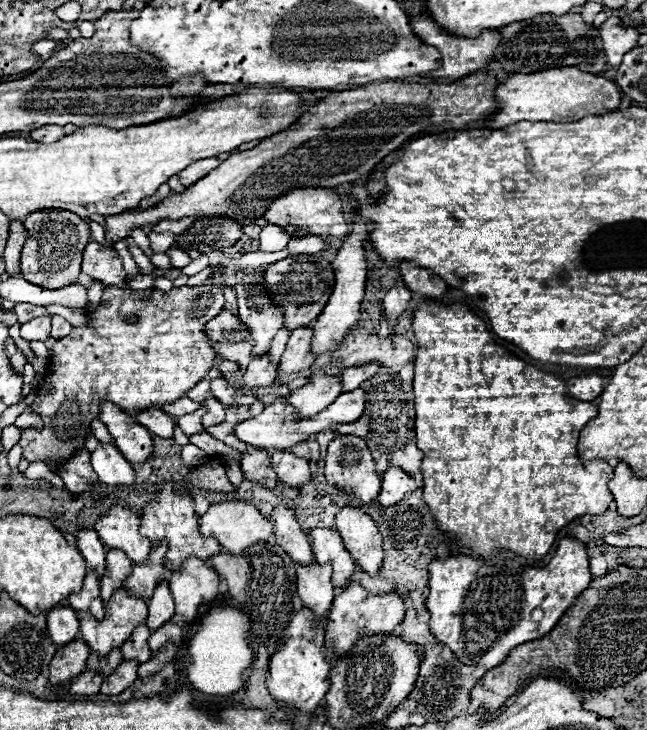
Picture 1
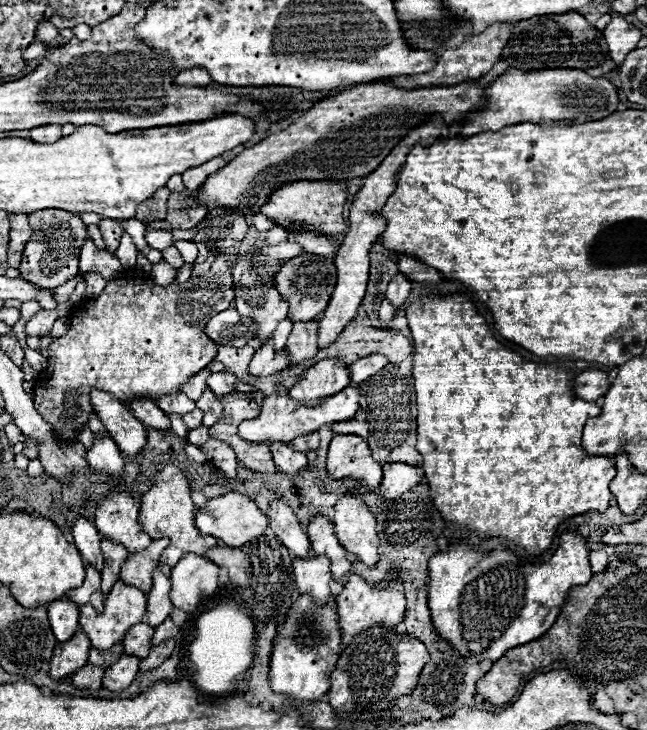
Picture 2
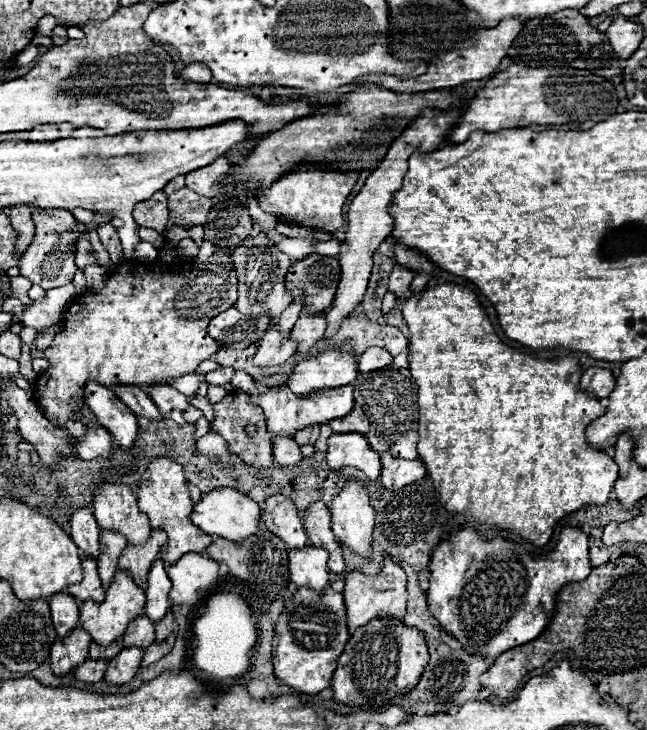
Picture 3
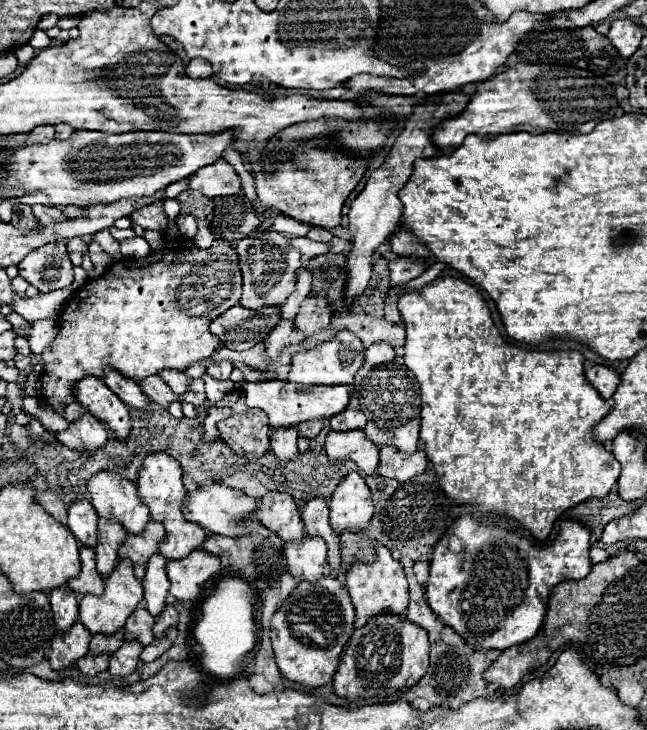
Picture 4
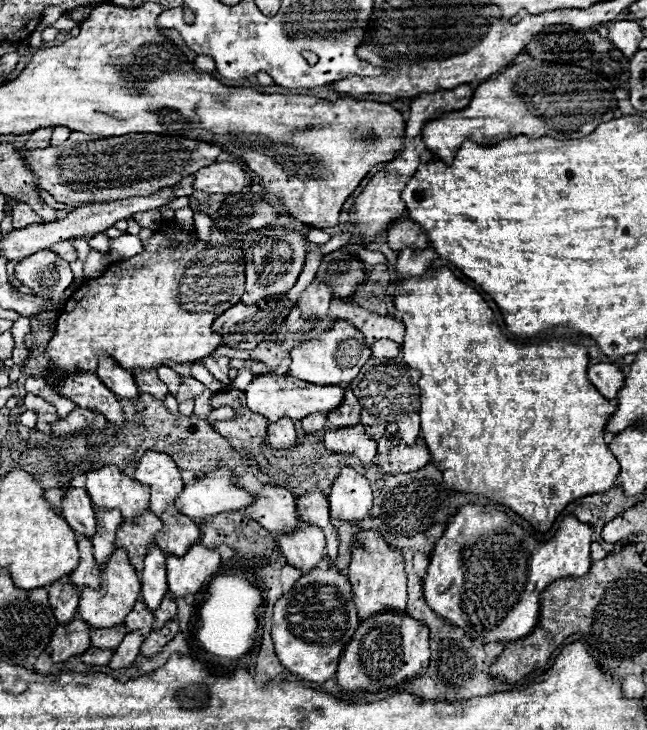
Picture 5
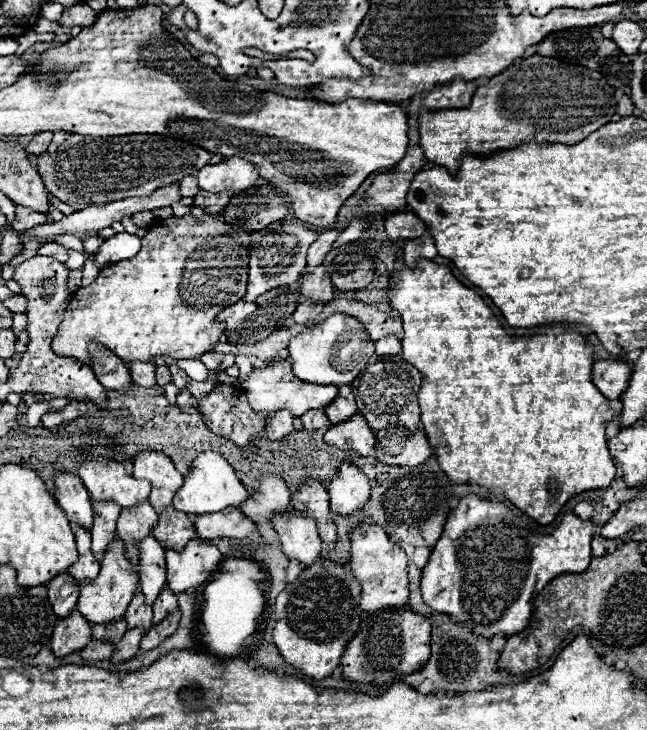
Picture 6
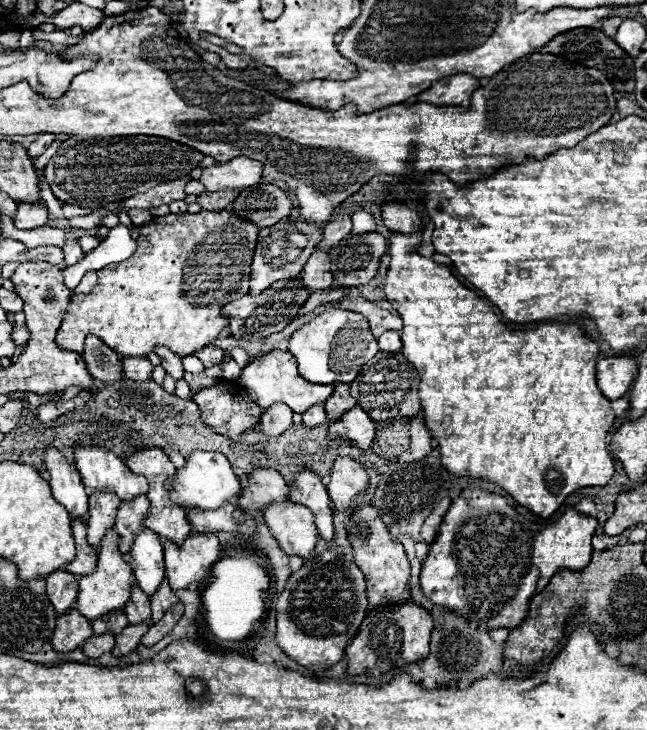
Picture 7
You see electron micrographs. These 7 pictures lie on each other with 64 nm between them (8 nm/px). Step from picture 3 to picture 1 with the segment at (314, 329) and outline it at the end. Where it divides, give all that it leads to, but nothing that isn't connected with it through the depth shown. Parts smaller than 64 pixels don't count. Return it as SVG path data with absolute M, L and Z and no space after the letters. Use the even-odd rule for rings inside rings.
M296 328L290 334L290 340L286 344L286 352L282 354L280 360L280 370L278 370L278 378L284 378L292 372L302 372L308 370L314 362L314 354L310 352L310 344L312 344L312 328Z

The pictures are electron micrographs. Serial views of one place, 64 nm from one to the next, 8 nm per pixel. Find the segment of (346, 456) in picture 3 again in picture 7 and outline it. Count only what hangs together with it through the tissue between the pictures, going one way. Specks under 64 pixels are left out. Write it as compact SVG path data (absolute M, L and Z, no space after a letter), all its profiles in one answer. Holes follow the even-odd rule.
M356 404L354 408L350 408L346 414L342 414L336 422L332 422L332 424L328 426L328 434L346 436L346 438L354 440L356 444L360 444L362 450L366 450L366 448L370 446L370 442L374 440L376 424L374 424L372 418L360 408L360 404Z

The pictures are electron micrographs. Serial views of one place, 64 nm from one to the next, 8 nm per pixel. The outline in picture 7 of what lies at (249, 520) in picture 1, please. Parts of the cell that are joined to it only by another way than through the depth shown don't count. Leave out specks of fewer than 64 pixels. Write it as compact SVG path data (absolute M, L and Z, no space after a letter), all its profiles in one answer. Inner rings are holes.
M194 450L186 458L186 464L176 470L176 476L166 482L168 482L166 486L168 486L170 498L182 508L196 506L196 508L214 510L214 508L220 508L220 504L224 502L234 502L240 492L240 480L232 472L232 466L226 460L226 456L218 452L206 452L206 450Z

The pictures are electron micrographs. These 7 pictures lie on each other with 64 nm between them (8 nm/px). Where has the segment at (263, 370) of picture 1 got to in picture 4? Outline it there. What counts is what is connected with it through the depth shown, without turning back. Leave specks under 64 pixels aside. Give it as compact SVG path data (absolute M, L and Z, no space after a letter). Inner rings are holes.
M282 320L274 332L266 338L266 354L268 358L276 358L289 345L294 345L304 339L303 333L296 329L296 322Z

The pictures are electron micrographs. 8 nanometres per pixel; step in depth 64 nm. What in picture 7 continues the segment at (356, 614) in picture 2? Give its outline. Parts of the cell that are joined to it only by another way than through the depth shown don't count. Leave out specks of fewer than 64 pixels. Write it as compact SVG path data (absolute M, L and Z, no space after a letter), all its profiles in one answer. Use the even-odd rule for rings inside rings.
M370 504L354 508L350 522L346 524L348 540L354 550L354 562L364 572L368 582L368 602L370 606L380 606L388 602L402 602L410 598L410 564L404 548L398 540L388 534L386 524L378 510Z

